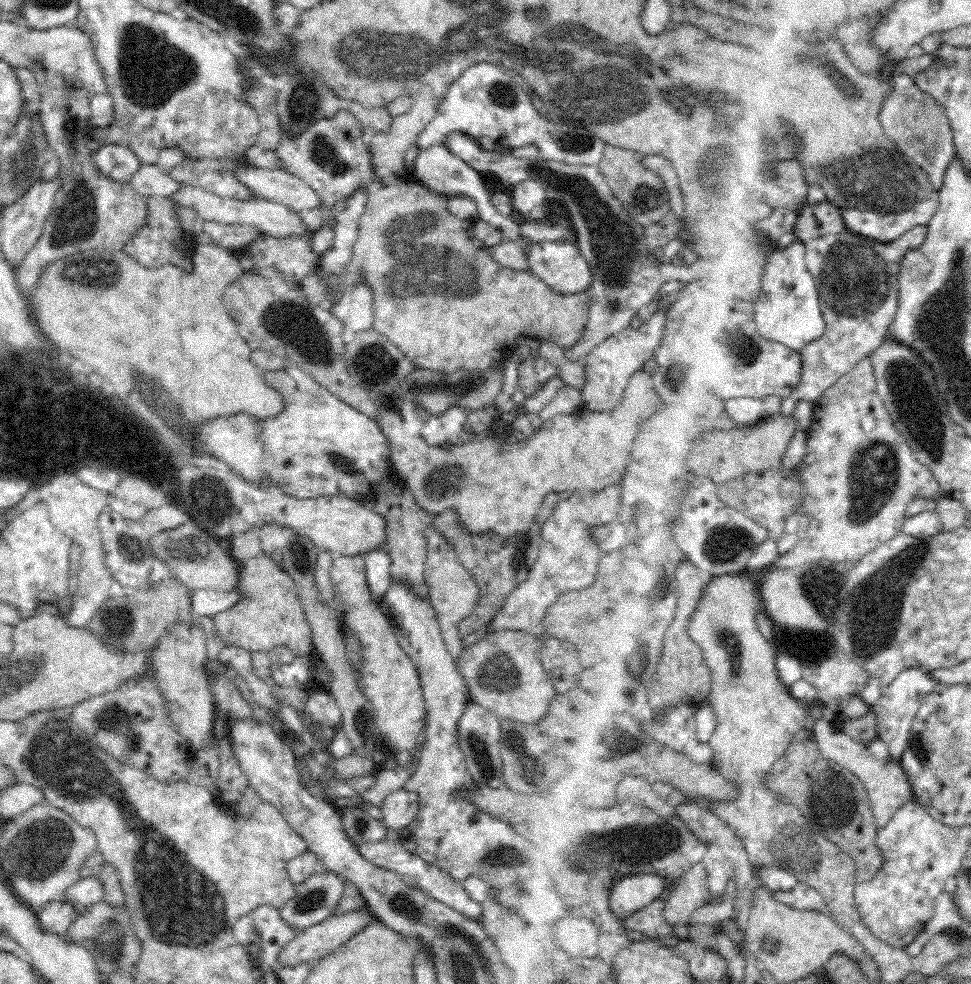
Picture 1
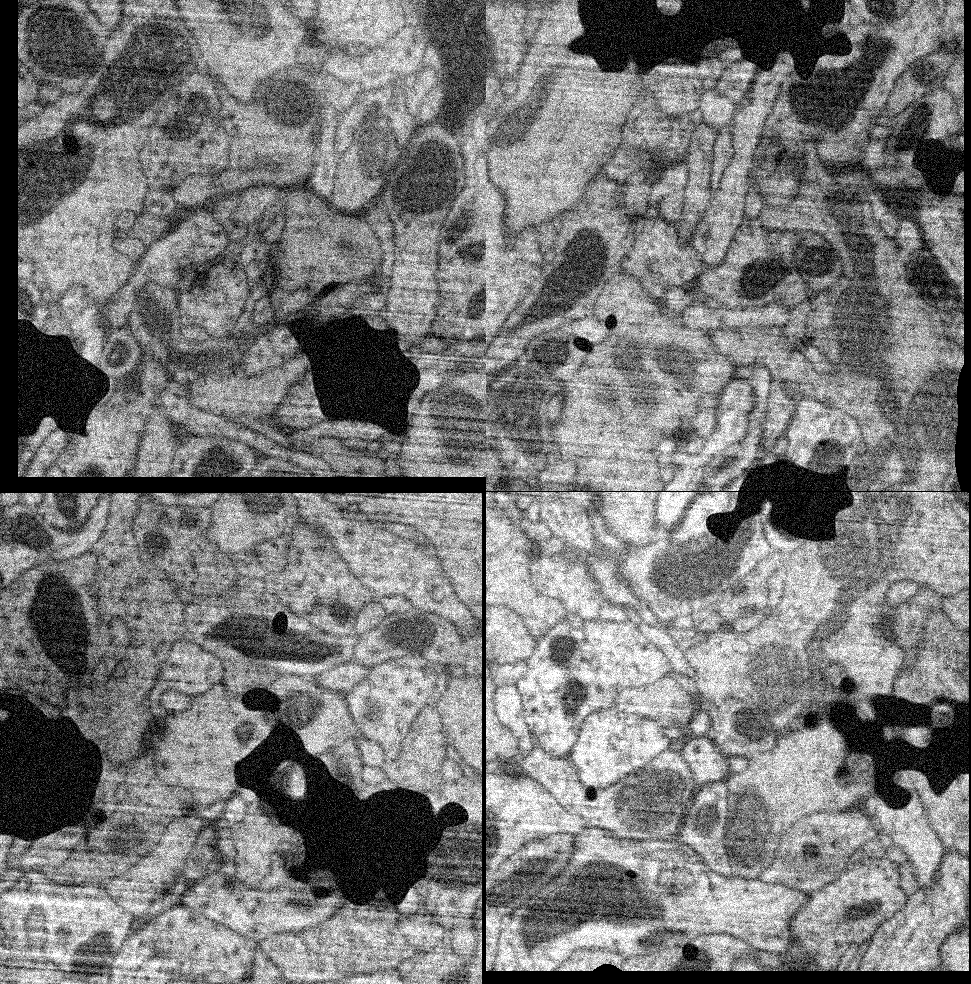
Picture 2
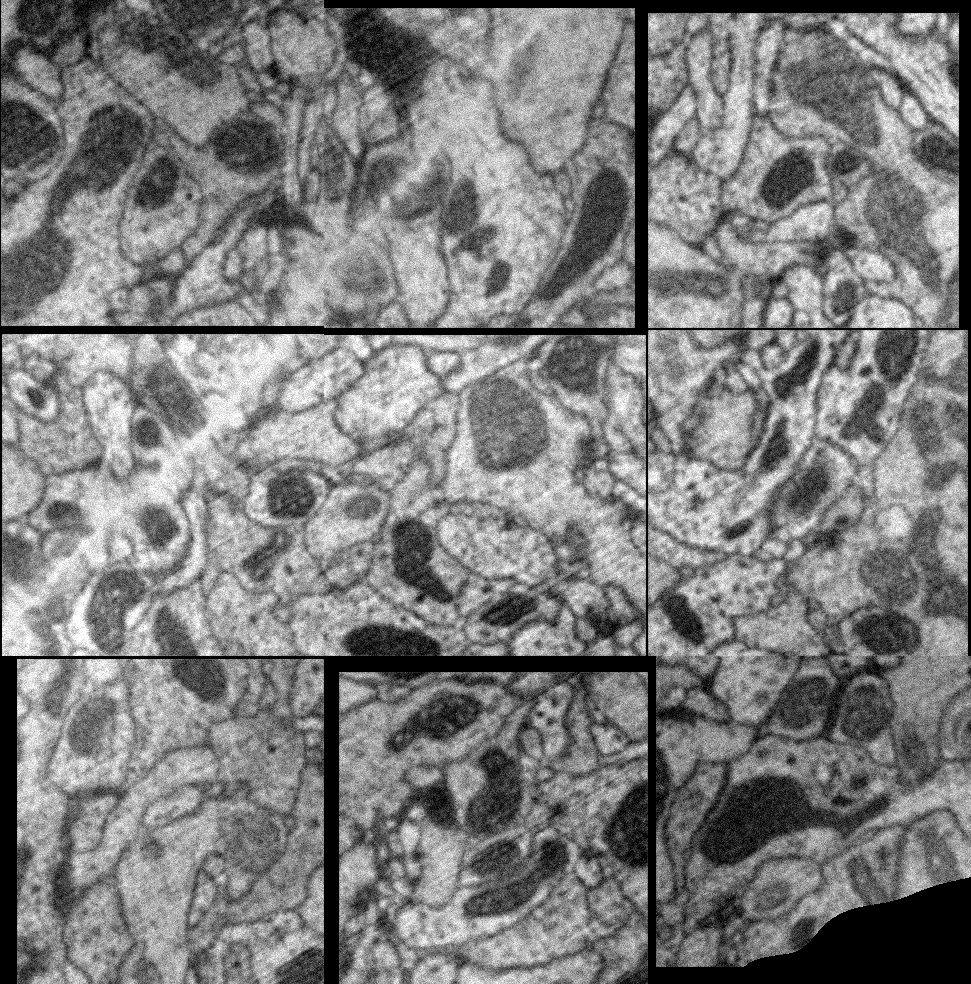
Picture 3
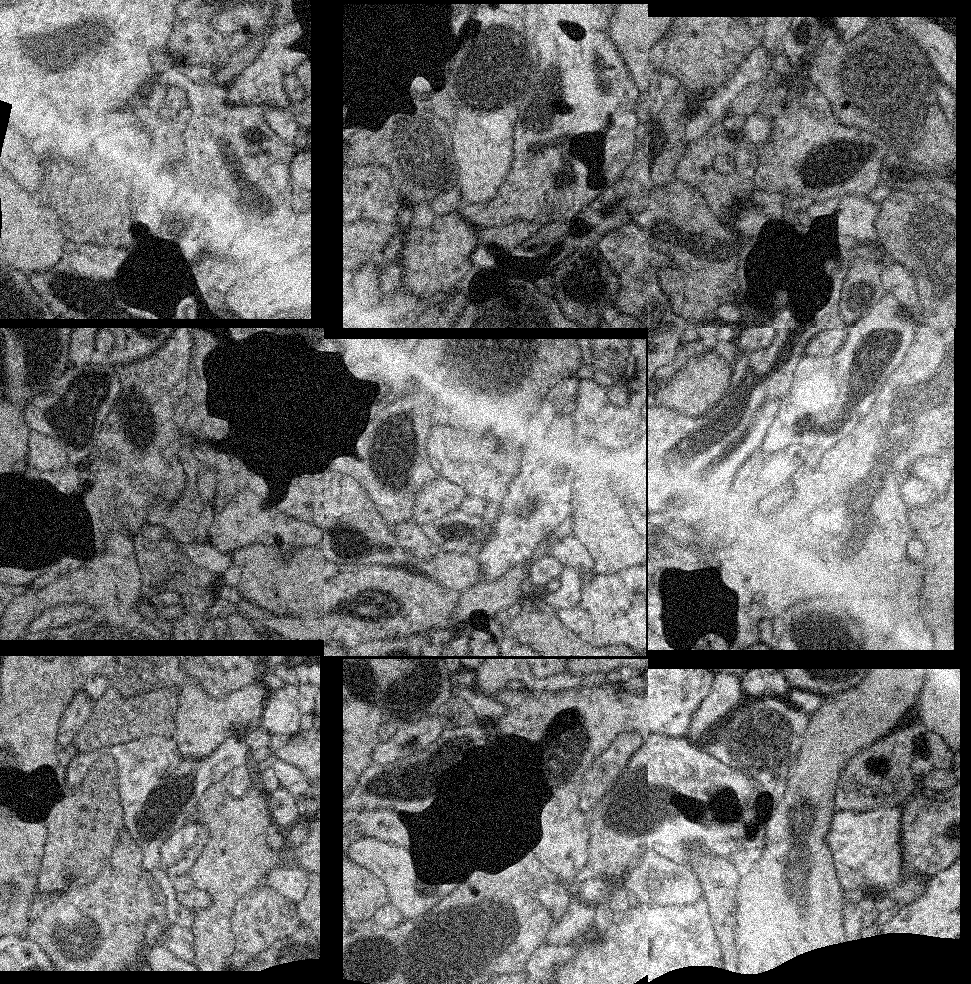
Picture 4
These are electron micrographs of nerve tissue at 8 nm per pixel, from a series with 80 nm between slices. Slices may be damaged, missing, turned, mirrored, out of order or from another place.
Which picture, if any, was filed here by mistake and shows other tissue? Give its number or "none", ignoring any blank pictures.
none

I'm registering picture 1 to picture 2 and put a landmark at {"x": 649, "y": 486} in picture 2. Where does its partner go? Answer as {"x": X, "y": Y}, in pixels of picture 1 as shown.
{"x": 513, "y": 276}

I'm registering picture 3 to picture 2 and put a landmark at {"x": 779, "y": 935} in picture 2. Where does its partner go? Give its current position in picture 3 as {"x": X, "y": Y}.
{"x": 964, "y": 816}

